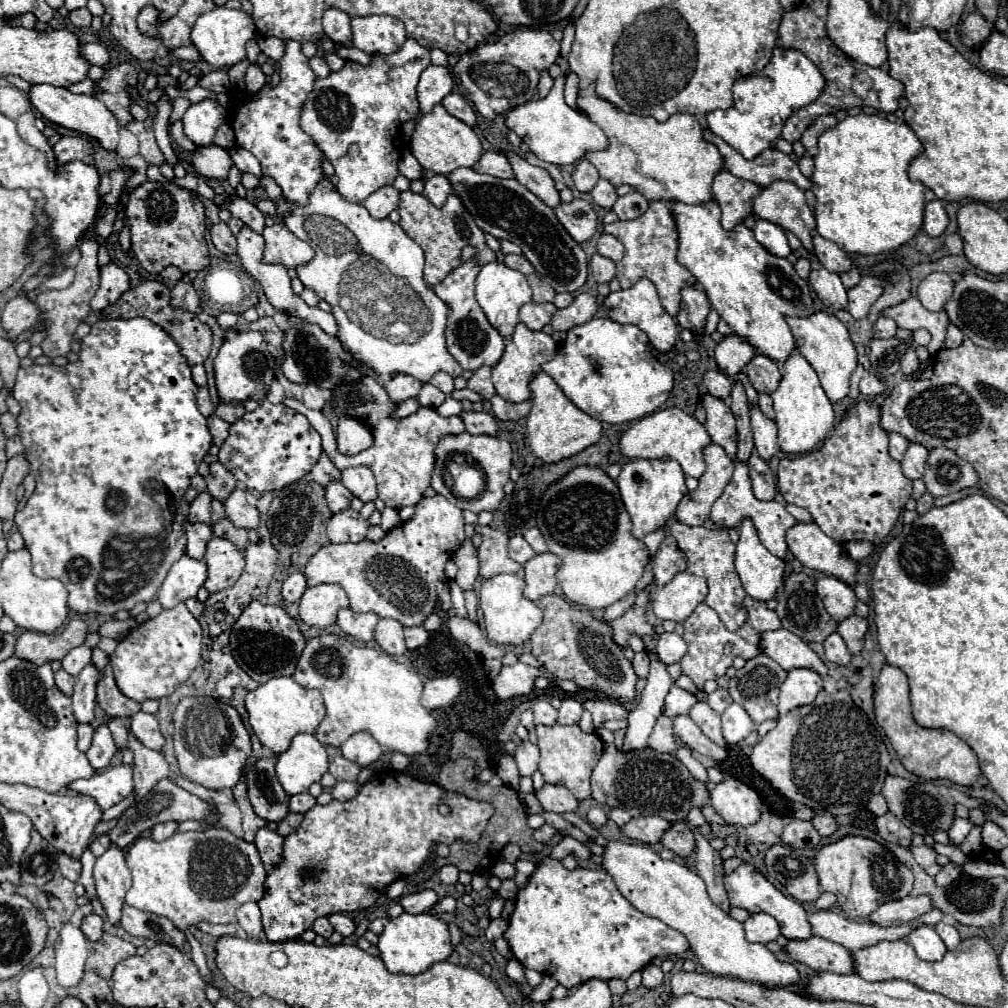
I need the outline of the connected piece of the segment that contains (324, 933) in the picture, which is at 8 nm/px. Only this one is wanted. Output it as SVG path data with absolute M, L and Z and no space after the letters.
M319 917L319 919L313 923L313 931L315 931L317 935L321 935L321 937L329 939L329 937L331 937L331 933L333 933L333 927L329 925L327 917Z

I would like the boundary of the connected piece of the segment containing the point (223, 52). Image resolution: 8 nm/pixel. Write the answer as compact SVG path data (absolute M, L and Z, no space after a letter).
M215 7L213 11L203 13L191 31L191 43L199 51L201 59L205 59L215 69L229 69L231 65L245 59L245 43L257 35L253 19L243 9Z

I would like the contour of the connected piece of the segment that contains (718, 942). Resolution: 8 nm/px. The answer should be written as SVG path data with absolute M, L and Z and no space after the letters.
M609 841L603 855L603 869L613 877L617 889L633 907L681 931L705 971L759 983L765 989L789 987L801 981L801 975L793 963L779 961L763 943L749 943L745 939L743 923L735 921L727 911L721 911L721 907L709 899L705 881L685 865L677 861L663 861L645 843Z

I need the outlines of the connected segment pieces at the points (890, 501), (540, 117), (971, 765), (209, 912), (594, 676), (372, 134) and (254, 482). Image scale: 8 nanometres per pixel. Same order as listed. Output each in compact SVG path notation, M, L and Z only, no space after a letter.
M861 401L853 405L847 417L831 431L817 451L799 457L787 457L777 469L777 485L785 501L807 509L821 531L837 543L873 541L875 545L881 545L911 497L911 481L901 473L901 465L891 459L887 451L887 433L879 427L879 415L879 405L873 401Z
M559 77L555 79L553 89L545 99L529 101L525 105L511 109L507 113L507 127L515 131L541 161L553 165L575 165L579 159L585 157L585 153L603 151L605 147L609 147L609 139L589 117L585 117L579 111L573 111L565 103L563 85L565 77Z
M885 665L881 675L877 677L877 683L875 683L875 717L877 717L879 727L889 737L893 749L897 751L903 767L907 771L911 771L913 775L919 775L923 779L949 779L951 783L967 785L967 787L971 787L979 779L981 769L977 763L977 755L965 741L961 741L951 731L923 729L921 725L915 723L915 719L911 715L907 675L893 665Z
M223 827L175 833L161 843L141 837L129 847L127 867L133 873L133 885L125 903L163 915L179 929L201 921L235 923L237 907L265 895L265 869L255 845L237 839Z
M545 595L537 601L543 611L543 625L531 635L531 653L557 679L569 679L581 689L599 691L611 699L635 699L637 675L625 659L623 649L613 641L611 627L591 615L591 611L573 607L557 595Z
M407 39L405 45L401 47L401 51L397 51L397 53L393 53L393 55L373 55L371 65L367 65L367 67L361 65L361 63L355 63L355 61L347 61L341 71L331 73L329 77L315 81L315 87L313 87L313 91L309 93L309 97L307 97L307 101L305 101L305 107L303 107L303 113L301 113L301 127L303 127L305 133L309 133L309 135L313 137L313 141L315 141L315 143L321 147L321 151L325 153L327 161L335 167L335 173L337 173L337 177L339 177L337 191L339 191L347 201L351 201L351 203L361 203L361 201L365 201L371 193L375 193L377 189L381 189L381 187L385 187L385 185L391 185L393 179L399 175L397 163L399 163L401 151L403 151L403 143L397 143L397 139L399 139L399 125L405 123L405 121L409 121L409 119L417 119L417 117L419 117L419 101L417 101L415 87L417 87L417 81L419 81L421 71L423 71L425 67L429 67L429 63L431 63L431 61L429 61L429 49L421 47L415 39Z
M267 399L253 413L245 413L231 425L227 441L219 449L219 461L235 475L237 481L257 491L283 489L307 475L321 455L321 437L309 421L287 405L273 405Z

